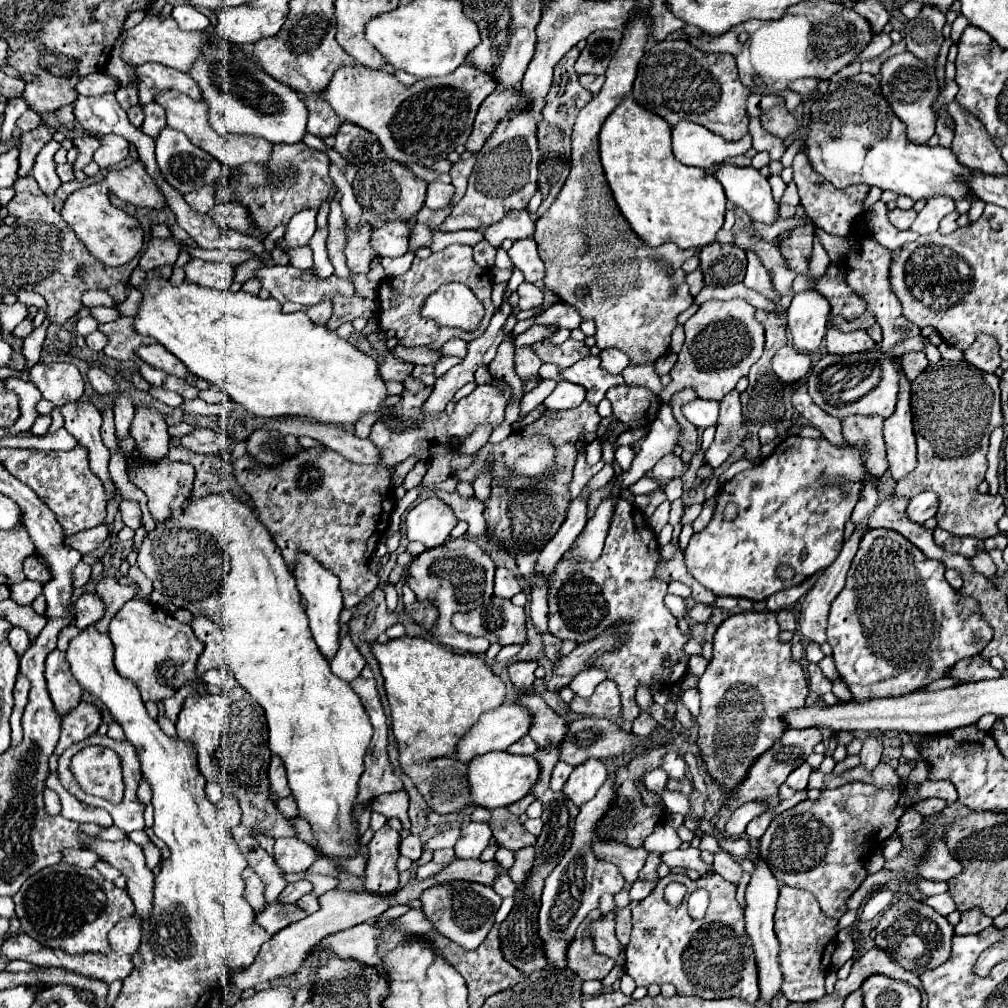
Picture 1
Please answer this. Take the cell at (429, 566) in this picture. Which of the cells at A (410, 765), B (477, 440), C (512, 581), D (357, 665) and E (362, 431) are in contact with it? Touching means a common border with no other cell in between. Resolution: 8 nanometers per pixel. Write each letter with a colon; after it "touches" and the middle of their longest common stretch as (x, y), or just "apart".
A: touches (452, 648)
B: apart
C: touches (493, 581)
D: apart
E: apart

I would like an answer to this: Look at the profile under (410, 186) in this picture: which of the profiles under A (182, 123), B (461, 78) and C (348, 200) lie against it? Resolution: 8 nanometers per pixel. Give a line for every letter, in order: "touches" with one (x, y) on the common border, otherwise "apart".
A: apart
B: touches (397, 161)
C: touches (357, 202)

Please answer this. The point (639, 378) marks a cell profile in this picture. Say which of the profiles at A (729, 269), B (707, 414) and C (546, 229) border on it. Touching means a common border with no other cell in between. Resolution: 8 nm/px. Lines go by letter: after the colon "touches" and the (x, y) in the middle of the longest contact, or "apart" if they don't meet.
A: apart
B: apart
C: touches (642, 362)

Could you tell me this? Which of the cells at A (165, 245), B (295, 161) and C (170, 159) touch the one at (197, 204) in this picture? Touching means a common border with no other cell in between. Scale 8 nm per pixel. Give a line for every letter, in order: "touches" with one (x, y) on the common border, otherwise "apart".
A: apart
B: touches (214, 195)
C: touches (200, 185)

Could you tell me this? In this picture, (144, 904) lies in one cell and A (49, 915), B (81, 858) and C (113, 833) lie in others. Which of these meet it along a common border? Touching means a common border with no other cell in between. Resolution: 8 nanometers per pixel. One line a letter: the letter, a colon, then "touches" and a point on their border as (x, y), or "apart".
A: touches (130, 899)
B: touches (95, 852)
C: touches (109, 841)

